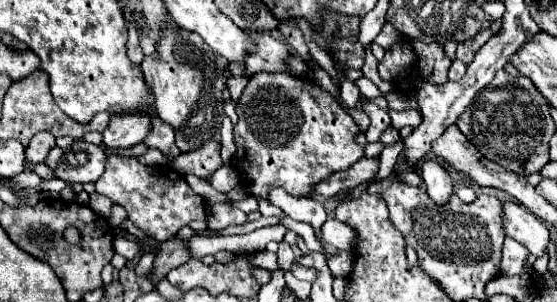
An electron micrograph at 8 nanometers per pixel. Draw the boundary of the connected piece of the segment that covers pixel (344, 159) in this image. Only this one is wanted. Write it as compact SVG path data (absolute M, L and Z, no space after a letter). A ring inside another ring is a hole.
M257 73L249 79L237 103L237 115L237 155L231 165L247 181L251 195L267 199L269 187L283 187L295 197L309 197L311 187L321 177L343 171L363 159L363 147L353 139L359 127L335 97L313 79L289 73ZM245 169L255 173L245 173Z

